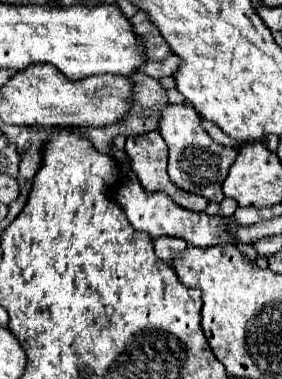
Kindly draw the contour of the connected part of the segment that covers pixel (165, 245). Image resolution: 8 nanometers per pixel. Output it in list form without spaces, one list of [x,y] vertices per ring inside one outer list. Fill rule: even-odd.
[[[158,236],[158,238],[152,238],[152,242],[154,242],[156,256],[166,264],[186,248],[186,242],[182,238],[174,238],[174,236]]]

